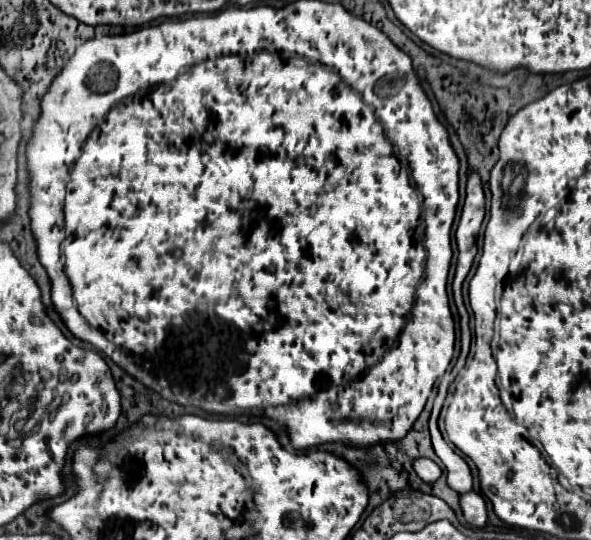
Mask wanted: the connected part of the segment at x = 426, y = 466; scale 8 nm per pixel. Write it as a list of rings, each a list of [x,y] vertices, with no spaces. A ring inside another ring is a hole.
[[[417,458],[417,462],[413,464],[413,468],[415,468],[417,476],[419,476],[423,482],[427,482],[427,484],[433,484],[433,482],[439,480],[439,476],[441,476],[441,468],[439,468],[435,462],[427,460],[427,458]]]

